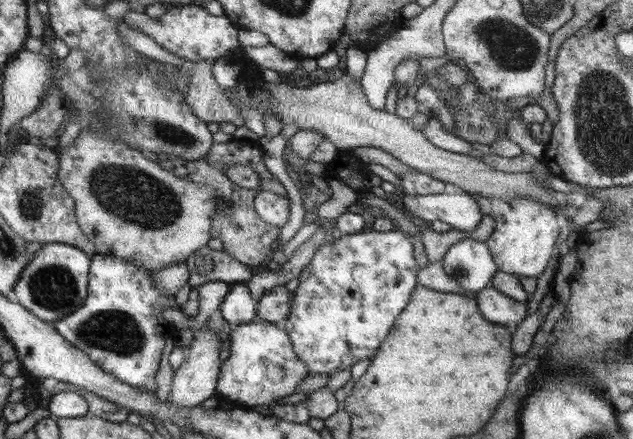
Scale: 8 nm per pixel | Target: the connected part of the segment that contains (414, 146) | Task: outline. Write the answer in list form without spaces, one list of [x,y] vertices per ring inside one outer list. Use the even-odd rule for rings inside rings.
[[[347,70],[334,83],[324,82],[310,88],[298,88],[264,80],[254,84],[241,81],[233,89],[227,90],[227,95],[231,93],[230,101],[234,100],[236,108],[243,117],[250,108],[257,108],[262,114],[272,112],[283,127],[286,124],[293,124],[300,130],[311,130],[323,135],[338,150],[355,150],[359,146],[381,148],[387,154],[401,160],[403,164],[411,166],[413,170],[429,174],[443,182],[450,182],[471,196],[477,194],[499,200],[513,200],[521,196],[537,200],[557,212],[560,205],[567,207],[564,195],[548,188],[545,183],[539,183],[534,177],[534,175],[550,175],[549,169],[542,162],[538,164],[538,168],[531,170],[531,173],[503,173],[489,167],[481,160],[439,149],[431,145],[421,131],[415,130],[412,119],[404,119],[396,114],[373,108],[368,103],[360,78],[352,78]]]

